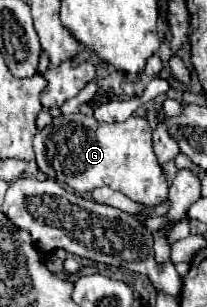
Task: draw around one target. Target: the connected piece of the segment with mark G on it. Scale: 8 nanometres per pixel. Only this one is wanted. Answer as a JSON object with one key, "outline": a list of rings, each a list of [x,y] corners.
{"outline":[[[90,113],[54,117],[34,137],[38,169],[84,195],[96,187],[122,191],[144,205],[160,205],[168,197],[168,181],[152,147],[152,127],[144,115],[128,117],[122,123],[100,123]]]}

